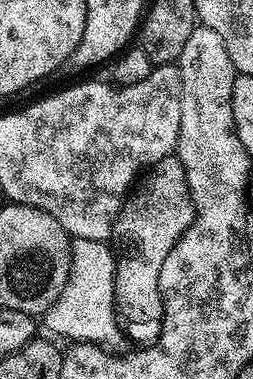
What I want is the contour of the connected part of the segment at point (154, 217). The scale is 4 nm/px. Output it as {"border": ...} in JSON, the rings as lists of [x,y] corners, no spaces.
{"border":[[[178,157],[163,159],[154,170],[144,174],[141,185],[124,198],[123,206],[119,208],[113,236],[113,247],[117,252],[115,321],[120,332],[139,343],[135,345],[140,348],[158,344],[159,332],[163,330],[163,298],[159,292],[161,265],[165,265],[165,257],[169,257],[173,245],[177,245],[193,220],[194,199],[185,177],[185,165],[181,165]]]}

